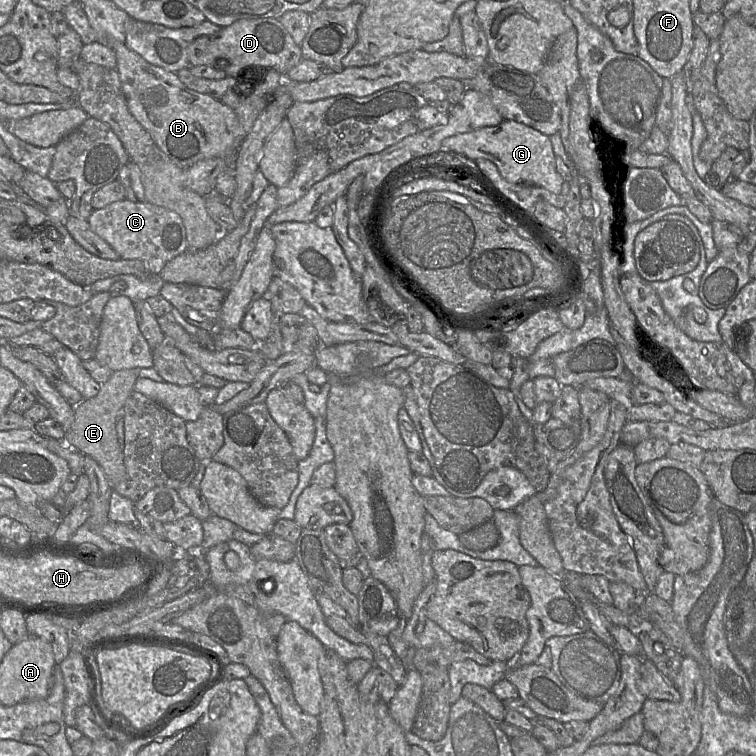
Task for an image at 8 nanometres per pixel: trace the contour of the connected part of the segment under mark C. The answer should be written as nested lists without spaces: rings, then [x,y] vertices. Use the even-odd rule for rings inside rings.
[[[126,198],[103,208],[94,209],[88,218],[91,230],[104,239],[125,260],[141,260],[152,275],[159,275],[173,258],[188,249],[185,228],[181,217],[174,211],[149,202],[132,202]]]

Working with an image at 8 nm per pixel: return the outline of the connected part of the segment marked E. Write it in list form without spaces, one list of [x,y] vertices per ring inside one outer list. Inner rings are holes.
[[[122,369],[114,371],[104,384],[99,393],[92,398],[84,399],[74,407],[74,421],[65,432],[65,441],[84,455],[94,458],[103,470],[111,487],[128,478],[117,439],[116,417],[134,390],[134,385],[139,378],[139,369]]]

